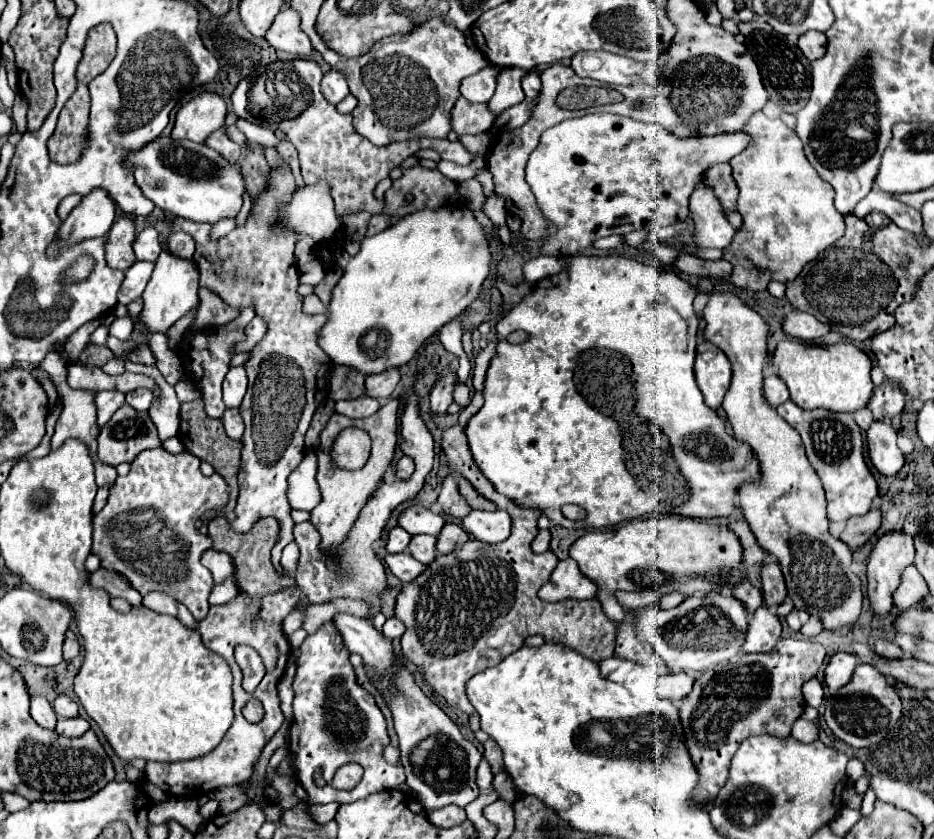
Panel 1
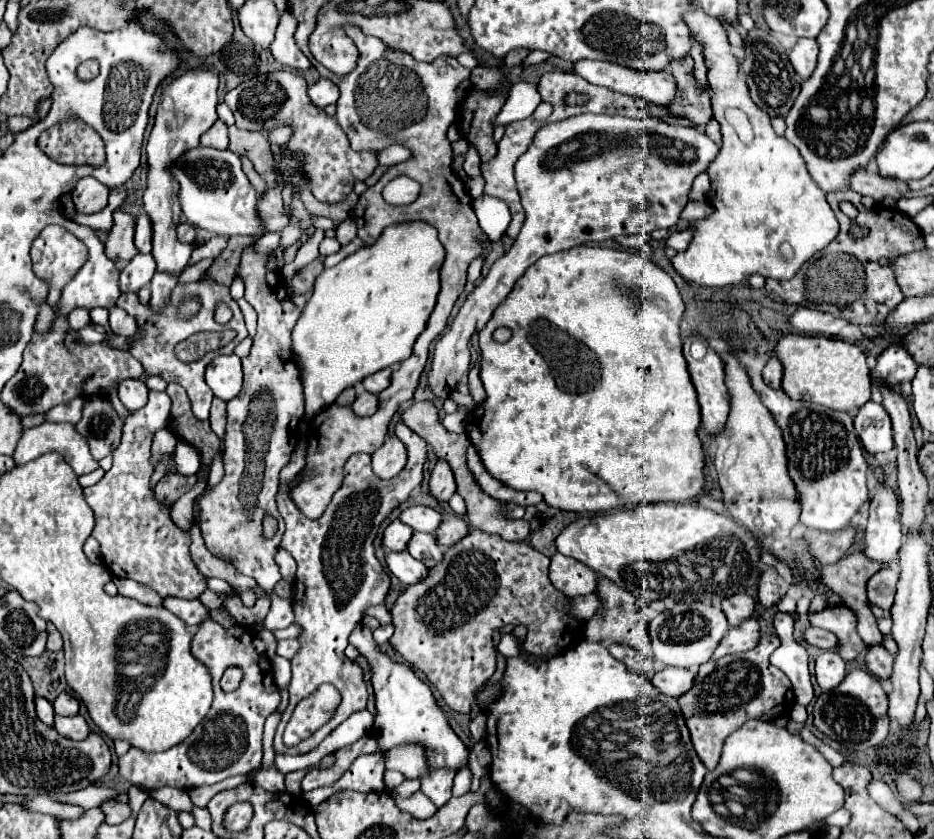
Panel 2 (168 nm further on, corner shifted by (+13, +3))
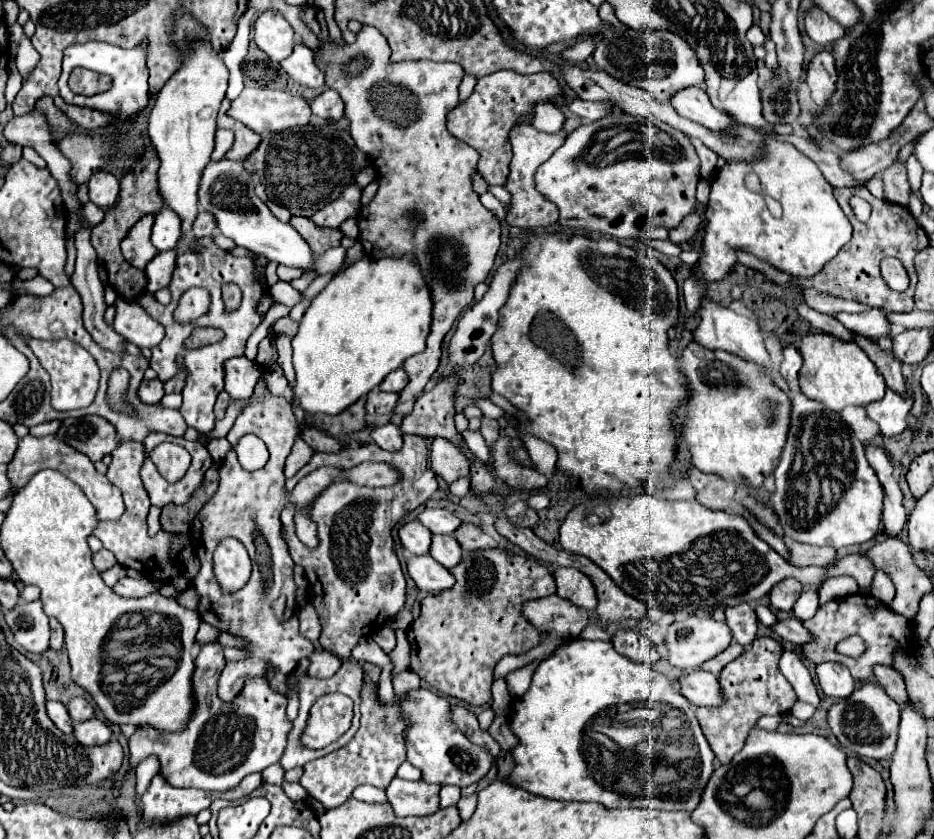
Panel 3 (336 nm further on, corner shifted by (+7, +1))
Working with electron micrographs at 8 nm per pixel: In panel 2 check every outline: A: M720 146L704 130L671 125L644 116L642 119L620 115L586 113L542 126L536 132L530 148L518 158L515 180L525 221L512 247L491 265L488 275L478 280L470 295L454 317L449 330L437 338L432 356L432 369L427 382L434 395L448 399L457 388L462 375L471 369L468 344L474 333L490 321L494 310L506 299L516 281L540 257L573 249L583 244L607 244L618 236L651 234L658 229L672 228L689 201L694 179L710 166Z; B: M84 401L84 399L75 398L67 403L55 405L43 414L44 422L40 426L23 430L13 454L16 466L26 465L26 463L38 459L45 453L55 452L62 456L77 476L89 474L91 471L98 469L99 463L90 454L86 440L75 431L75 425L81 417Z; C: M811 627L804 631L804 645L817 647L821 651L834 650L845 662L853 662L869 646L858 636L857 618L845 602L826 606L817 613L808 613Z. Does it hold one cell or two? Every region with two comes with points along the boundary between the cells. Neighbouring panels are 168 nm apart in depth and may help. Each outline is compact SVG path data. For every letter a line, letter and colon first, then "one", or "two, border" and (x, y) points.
A: one
B: two, border (44, 422), (70, 422), (74, 426)
C: two, border (812, 626), (829, 630), (836, 637), (836, 646)

